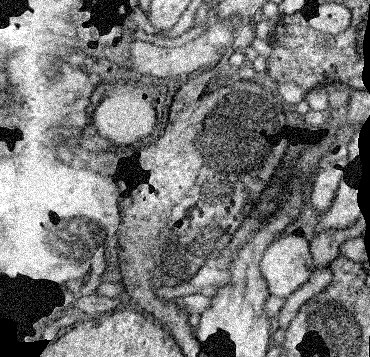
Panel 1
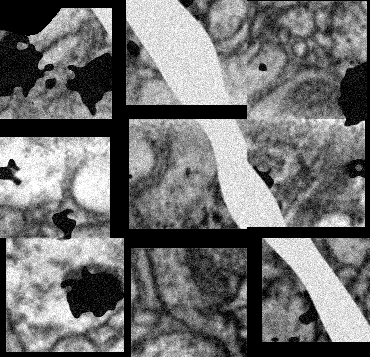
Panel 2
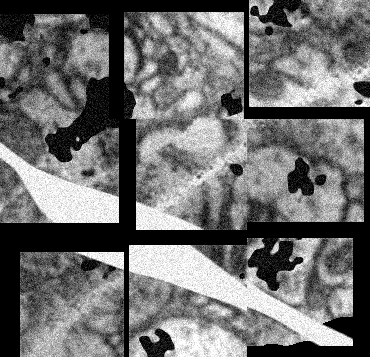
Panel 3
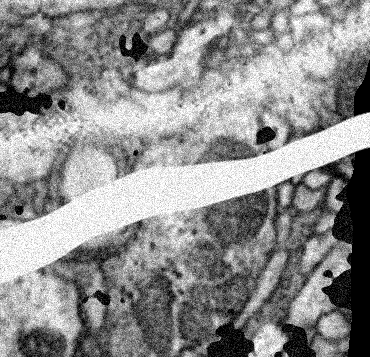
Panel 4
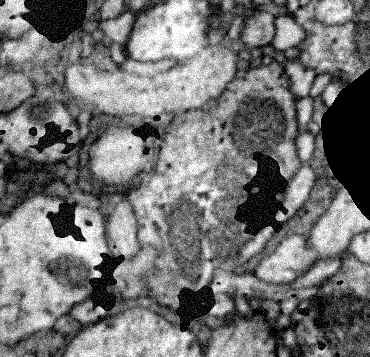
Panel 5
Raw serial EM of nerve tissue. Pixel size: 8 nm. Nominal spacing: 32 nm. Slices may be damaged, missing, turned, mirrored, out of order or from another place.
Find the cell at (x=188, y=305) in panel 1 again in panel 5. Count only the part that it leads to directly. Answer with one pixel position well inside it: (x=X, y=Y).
(x=221, y=305)

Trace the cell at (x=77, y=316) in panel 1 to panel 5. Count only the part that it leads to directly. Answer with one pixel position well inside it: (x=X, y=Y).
(x=65, y=326)

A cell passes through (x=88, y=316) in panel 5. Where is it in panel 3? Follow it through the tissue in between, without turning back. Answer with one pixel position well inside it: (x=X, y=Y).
(x=215, y=311)

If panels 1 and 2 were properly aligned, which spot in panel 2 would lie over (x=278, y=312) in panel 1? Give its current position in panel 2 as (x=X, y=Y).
(x=352, y=283)

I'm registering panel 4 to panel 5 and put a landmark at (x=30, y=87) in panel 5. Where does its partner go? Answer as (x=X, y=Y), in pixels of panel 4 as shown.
(x=64, y=76)

